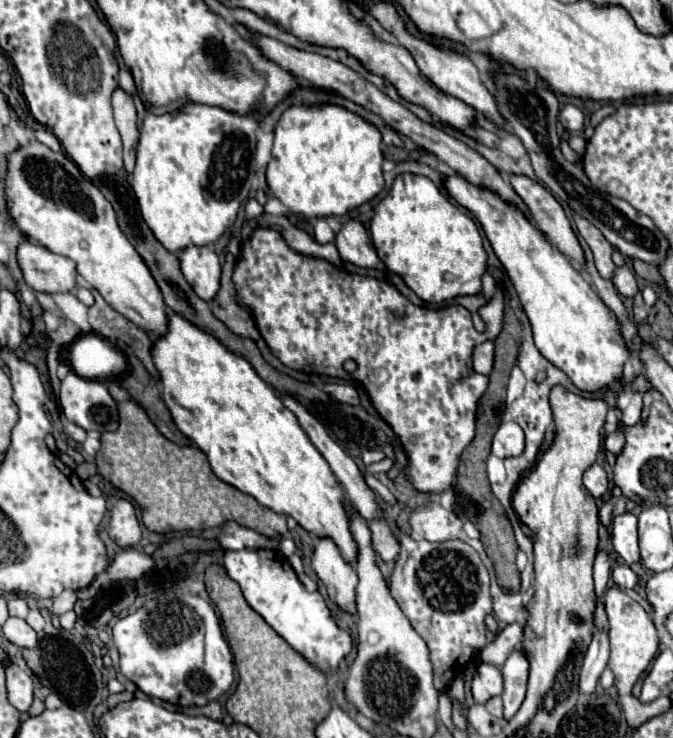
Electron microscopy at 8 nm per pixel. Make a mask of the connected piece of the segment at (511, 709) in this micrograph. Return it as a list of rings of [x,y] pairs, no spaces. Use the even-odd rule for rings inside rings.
[[[515,647],[505,665],[501,667],[503,675],[503,705],[505,705],[505,721],[509,721],[521,707],[525,699],[525,687],[529,679],[529,659],[525,659],[525,651]]]

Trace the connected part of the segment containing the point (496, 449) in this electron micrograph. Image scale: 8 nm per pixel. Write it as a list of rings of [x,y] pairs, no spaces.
[[[501,423],[495,437],[493,437],[493,455],[517,457],[525,449],[525,437],[517,423]]]

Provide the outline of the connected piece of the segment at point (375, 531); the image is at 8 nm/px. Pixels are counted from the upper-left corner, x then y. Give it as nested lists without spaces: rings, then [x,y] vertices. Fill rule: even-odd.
[[[373,521],[369,523],[369,529],[371,529],[371,547],[373,551],[385,561],[393,561],[399,553],[399,543],[393,539],[389,527],[385,521]]]

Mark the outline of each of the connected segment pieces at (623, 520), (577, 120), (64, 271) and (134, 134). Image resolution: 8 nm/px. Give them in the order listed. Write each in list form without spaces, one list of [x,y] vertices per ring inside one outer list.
[[[623,513],[613,517],[611,525],[613,549],[627,565],[633,565],[641,559],[638,545],[638,517],[633,513]]]
[[[565,105],[565,107],[561,109],[561,113],[559,113],[559,121],[561,121],[561,125],[563,125],[565,129],[569,129],[571,133],[579,133],[579,131],[583,129],[585,117],[583,117],[581,109],[577,109],[575,105]]]
[[[23,241],[17,249],[19,267],[25,275],[25,281],[43,293],[67,293],[77,287],[75,263],[67,257],[55,255],[43,245]]]
[[[117,89],[113,93],[113,113],[115,113],[117,129],[123,139],[125,169],[131,175],[135,167],[135,155],[137,155],[137,143],[139,143],[139,125],[137,125],[137,111],[133,105],[133,97],[127,95],[123,89]]]

